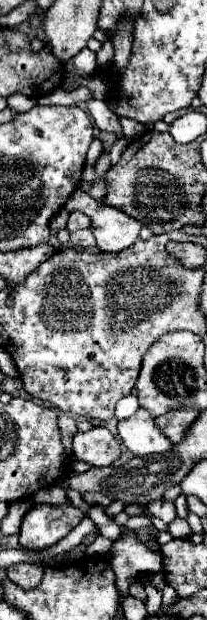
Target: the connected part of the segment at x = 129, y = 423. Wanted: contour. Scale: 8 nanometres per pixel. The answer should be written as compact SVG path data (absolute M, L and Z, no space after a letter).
M137 409L133 417L119 421L117 427L123 445L133 455L145 457L153 453L165 453L173 447L171 441L167 441L167 437L155 427L155 419L145 409Z

